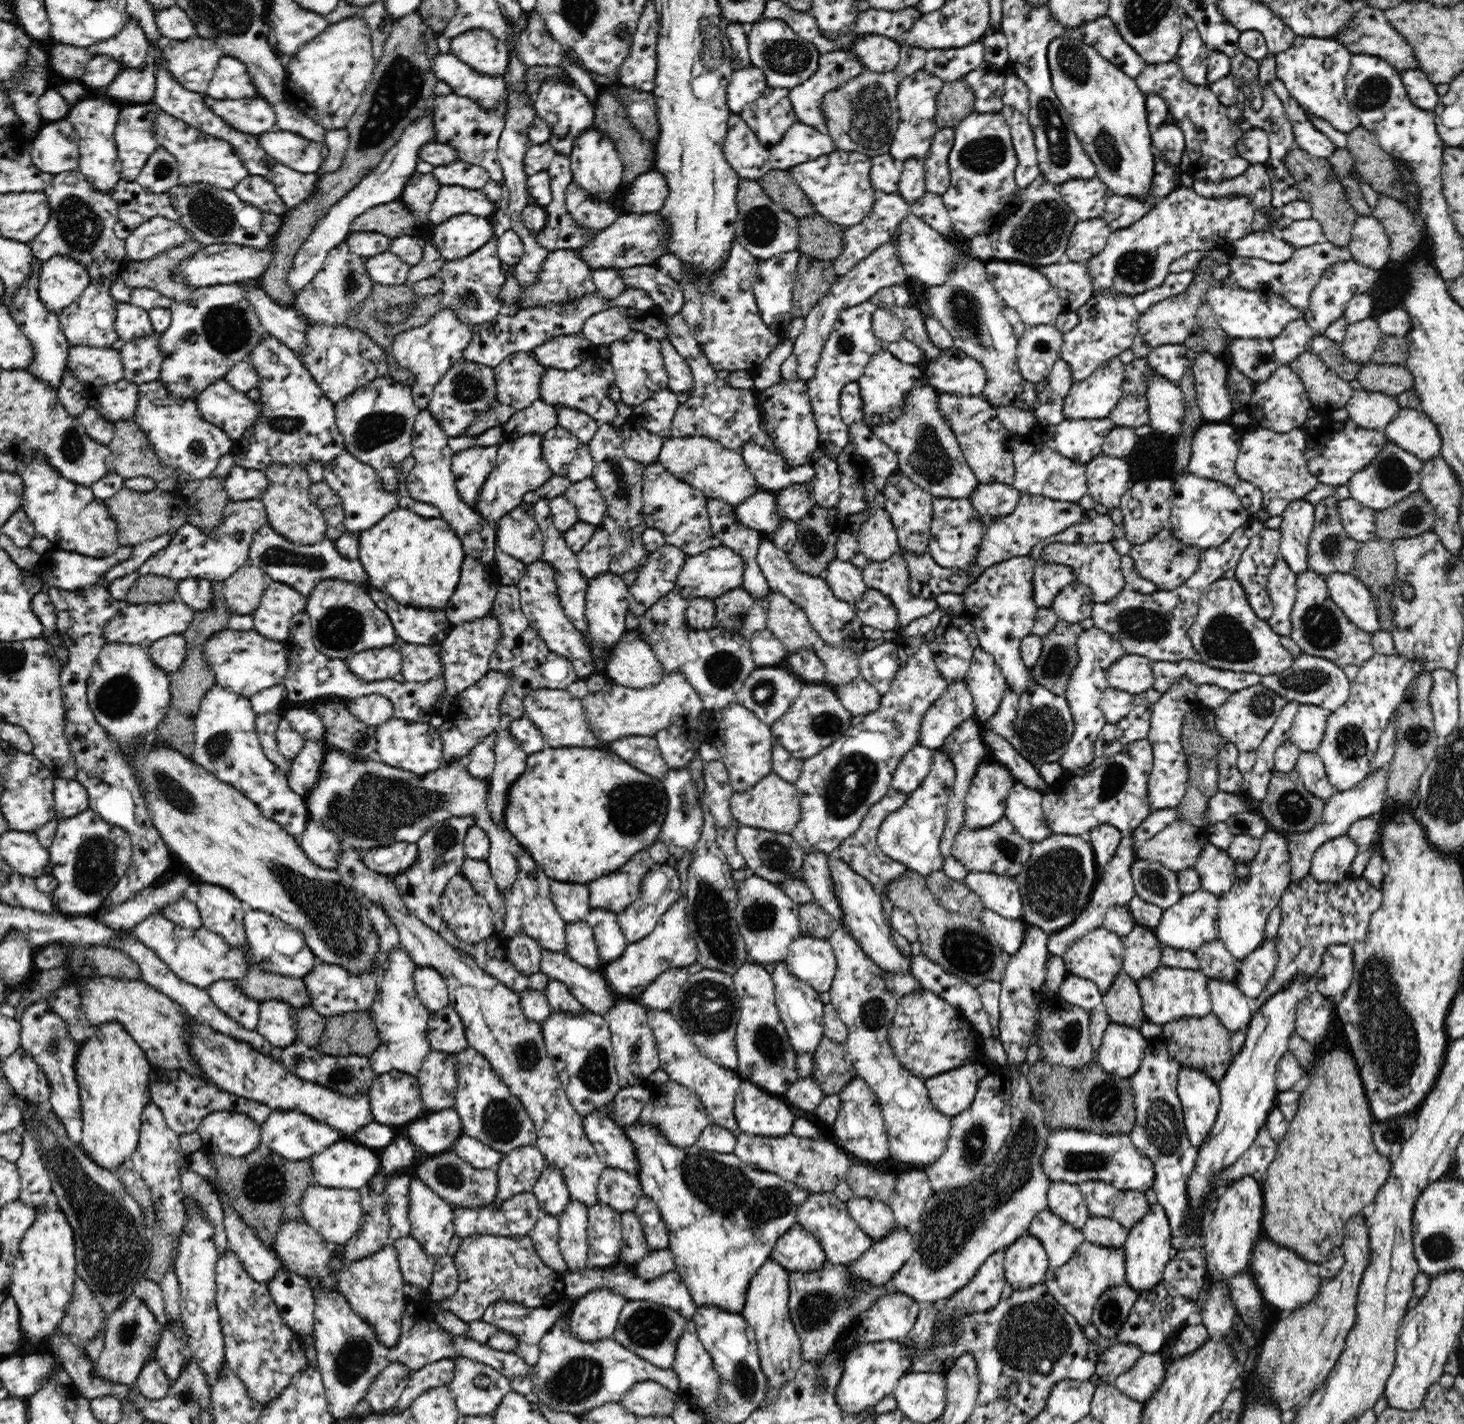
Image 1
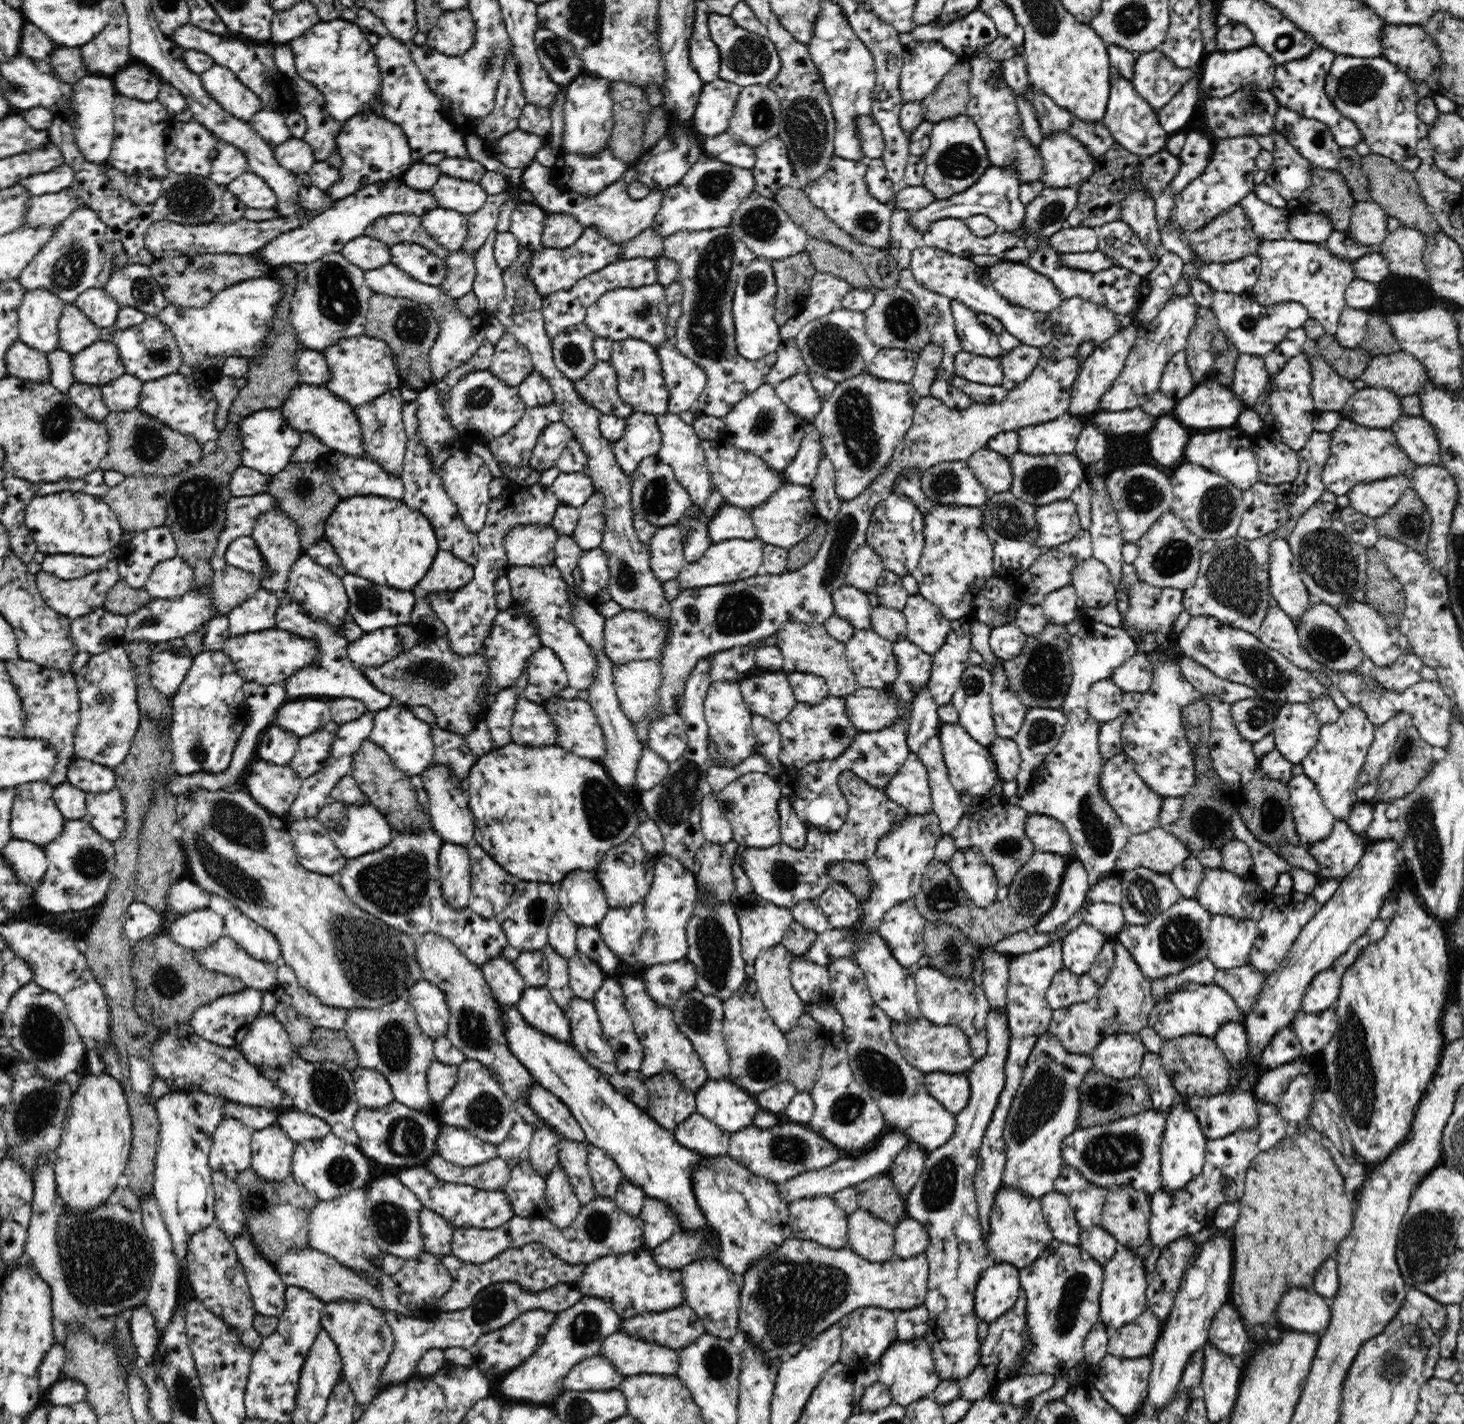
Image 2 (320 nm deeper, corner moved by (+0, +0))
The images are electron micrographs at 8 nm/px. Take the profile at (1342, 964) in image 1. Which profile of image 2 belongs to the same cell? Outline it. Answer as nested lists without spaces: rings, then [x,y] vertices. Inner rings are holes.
[[[1333,969],[1319,972],[1302,996],[1301,1011],[1306,1014],[1324,1012],[1337,1006],[1341,989],[1341,977]]]

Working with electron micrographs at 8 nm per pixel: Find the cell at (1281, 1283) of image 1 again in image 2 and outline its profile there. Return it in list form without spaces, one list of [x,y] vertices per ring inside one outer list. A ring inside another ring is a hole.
[[[1294,1287],[1283,1294],[1277,1316],[1284,1329],[1322,1334],[1331,1321],[1330,1302],[1316,1292]]]

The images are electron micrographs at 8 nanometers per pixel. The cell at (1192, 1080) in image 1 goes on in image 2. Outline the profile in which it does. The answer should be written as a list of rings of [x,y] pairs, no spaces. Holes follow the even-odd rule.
[[[1176,1102],[1167,1116],[1164,1134],[1161,1142],[1160,1174],[1162,1182],[1160,1188],[1170,1194],[1185,1187],[1194,1180],[1203,1169],[1205,1152],[1209,1149],[1206,1137],[1202,1136],[1196,1115],[1186,1109],[1180,1102]]]

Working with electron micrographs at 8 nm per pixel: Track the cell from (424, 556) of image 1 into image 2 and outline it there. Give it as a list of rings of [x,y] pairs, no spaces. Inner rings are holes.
[[[374,495],[341,498],[324,526],[323,538],[334,547],[348,573],[398,590],[412,590],[428,572],[438,550],[429,520],[398,499]]]

